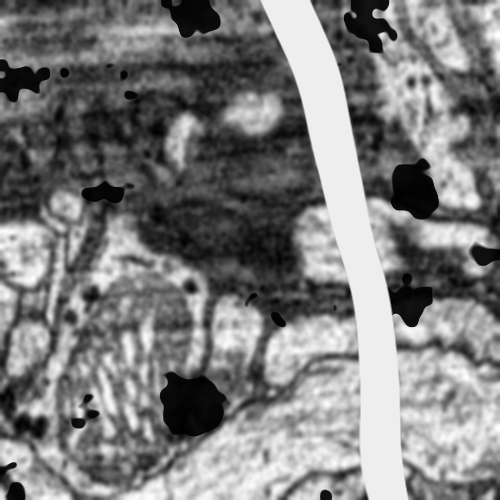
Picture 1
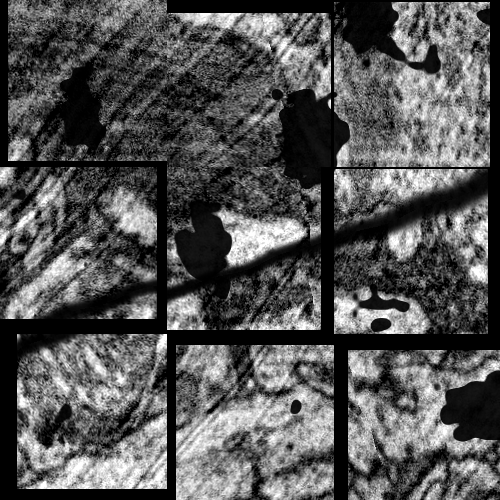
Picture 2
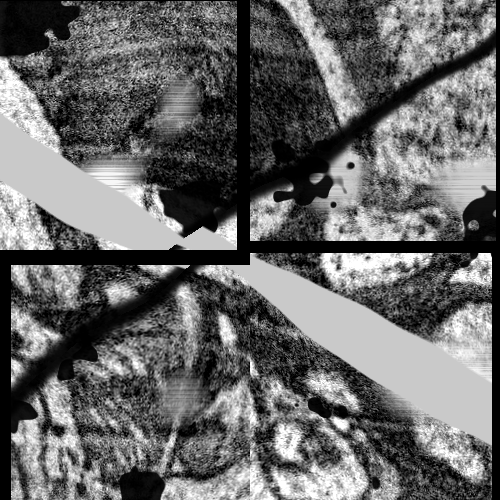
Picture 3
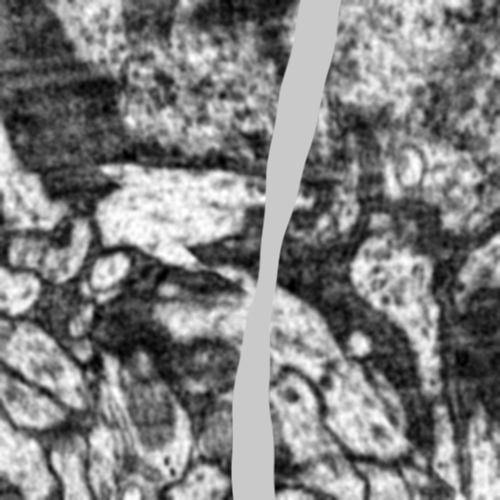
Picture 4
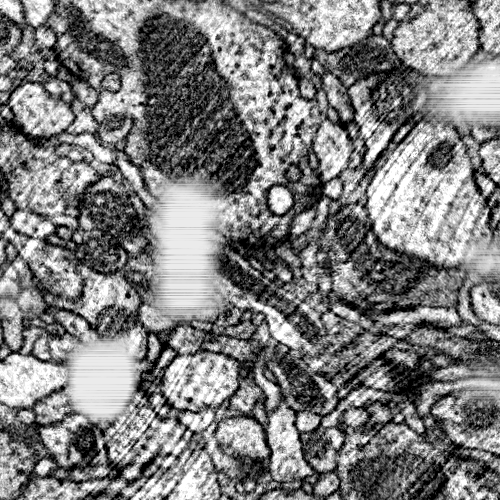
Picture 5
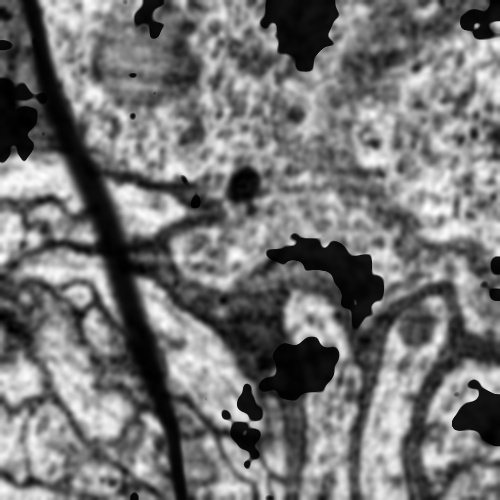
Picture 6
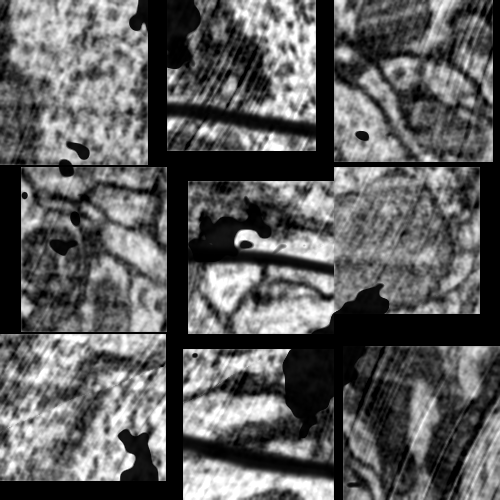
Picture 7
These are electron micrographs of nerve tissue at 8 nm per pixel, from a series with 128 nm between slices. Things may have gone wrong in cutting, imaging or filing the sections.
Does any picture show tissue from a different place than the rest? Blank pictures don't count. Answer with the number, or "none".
5

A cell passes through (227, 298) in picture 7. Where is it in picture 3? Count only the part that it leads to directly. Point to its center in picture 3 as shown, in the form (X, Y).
(30, 340)

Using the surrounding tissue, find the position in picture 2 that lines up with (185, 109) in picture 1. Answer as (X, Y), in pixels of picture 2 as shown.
(177, 115)

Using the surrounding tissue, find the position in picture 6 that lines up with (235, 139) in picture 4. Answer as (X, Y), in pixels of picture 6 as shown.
(200, 160)

